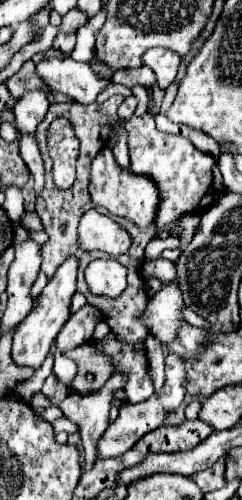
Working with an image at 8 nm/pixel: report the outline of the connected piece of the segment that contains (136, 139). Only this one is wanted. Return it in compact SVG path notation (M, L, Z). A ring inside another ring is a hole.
M149 112L127 120L125 130L129 132L129 170L135 174L149 174L151 178L155 178L155 182L159 182L159 190L163 190L163 210L159 210L159 222L155 222L159 230L179 214L205 210L207 206L211 206L211 202L215 202L215 198L219 198L219 194L225 192L215 158L197 150L183 136L157 130L155 120Z

